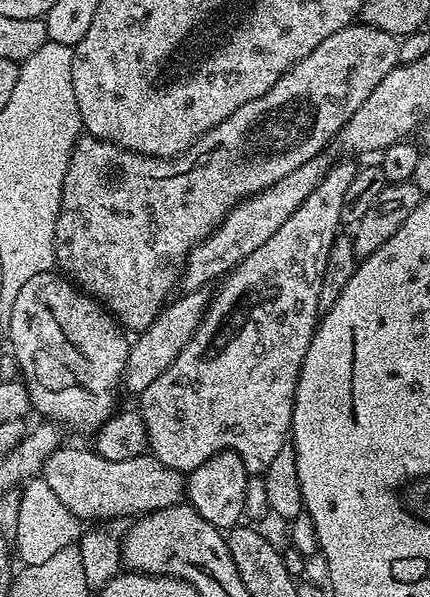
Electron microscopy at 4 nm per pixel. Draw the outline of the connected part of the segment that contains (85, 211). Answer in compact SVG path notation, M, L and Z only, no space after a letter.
M353 23L342 27L338 31L334 31L334 35L330 35L330 39L322 39L322 43L318 43L318 47L314 47L314 51L310 51L310 55L306 55L306 59L291 65L278 79L278 83L274 83L274 87L270 87L270 91L266 91L266 95L238 107L234 111L234 115L222 119L222 123L218 123L218 127L203 133L185 153L179 153L176 157L148 157L144 153L135 153L124 149L113 141L99 141L97 137L81 136L72 149L70 163L66 167L66 179L62 187L62 203L56 224L56 265L59 272L71 278L88 296L96 298L125 330L139 331L150 327L150 323L154 323L154 319L169 300L170 294L168 292L171 291L175 281L177 284L182 273L183 263L188 258L188 252L199 241L211 235L222 223L225 215L238 202L244 201L247 197L253 197L255 193L260 193L263 189L270 188L274 183L278 183L278 179L286 179L286 175L290 175L290 171L294 171L298 167L302 167L302 163L314 159L314 155L325 152L341 127L350 119L350 115L354 115L354 111L358 111L358 107L362 107L362 103L366 103L370 91L374 91L374 87L378 87L378 83L382 83L382 79L386 79L388 72L396 68L399 46L400 41L397 38L392 37L386 31L378 31L378 27L370 27L363 23Z

